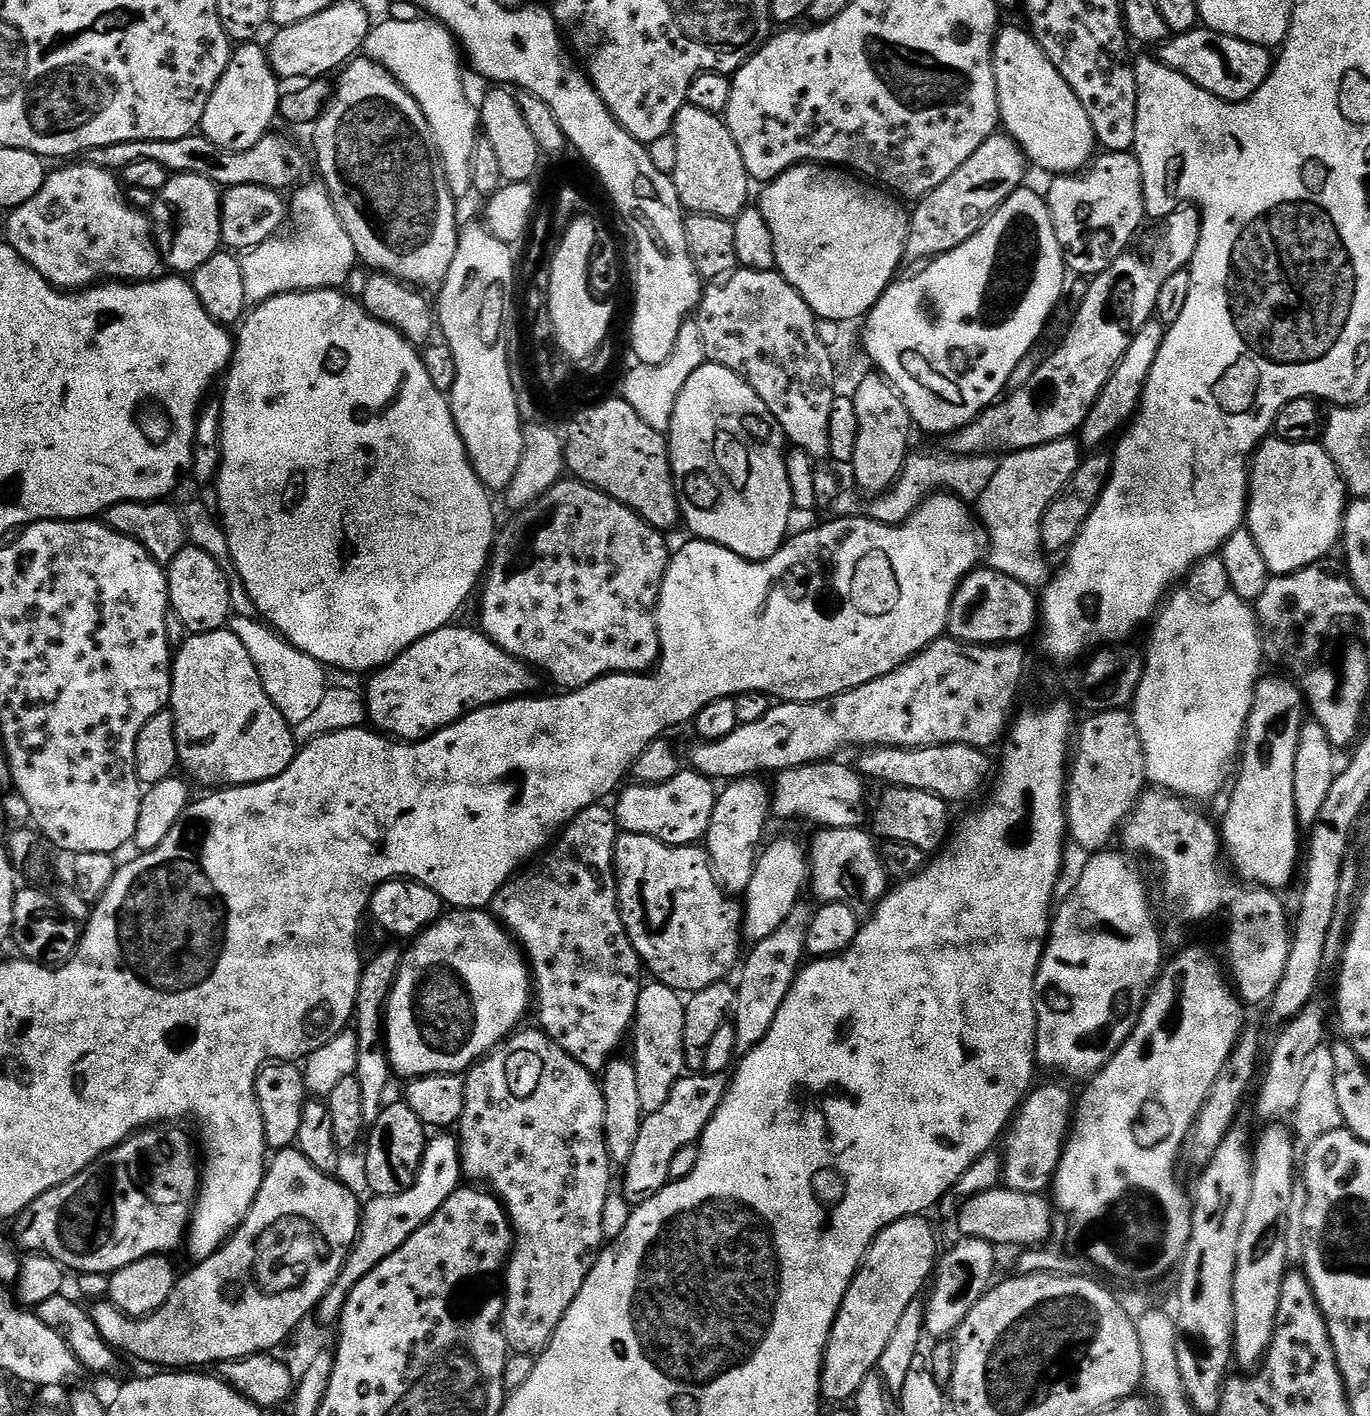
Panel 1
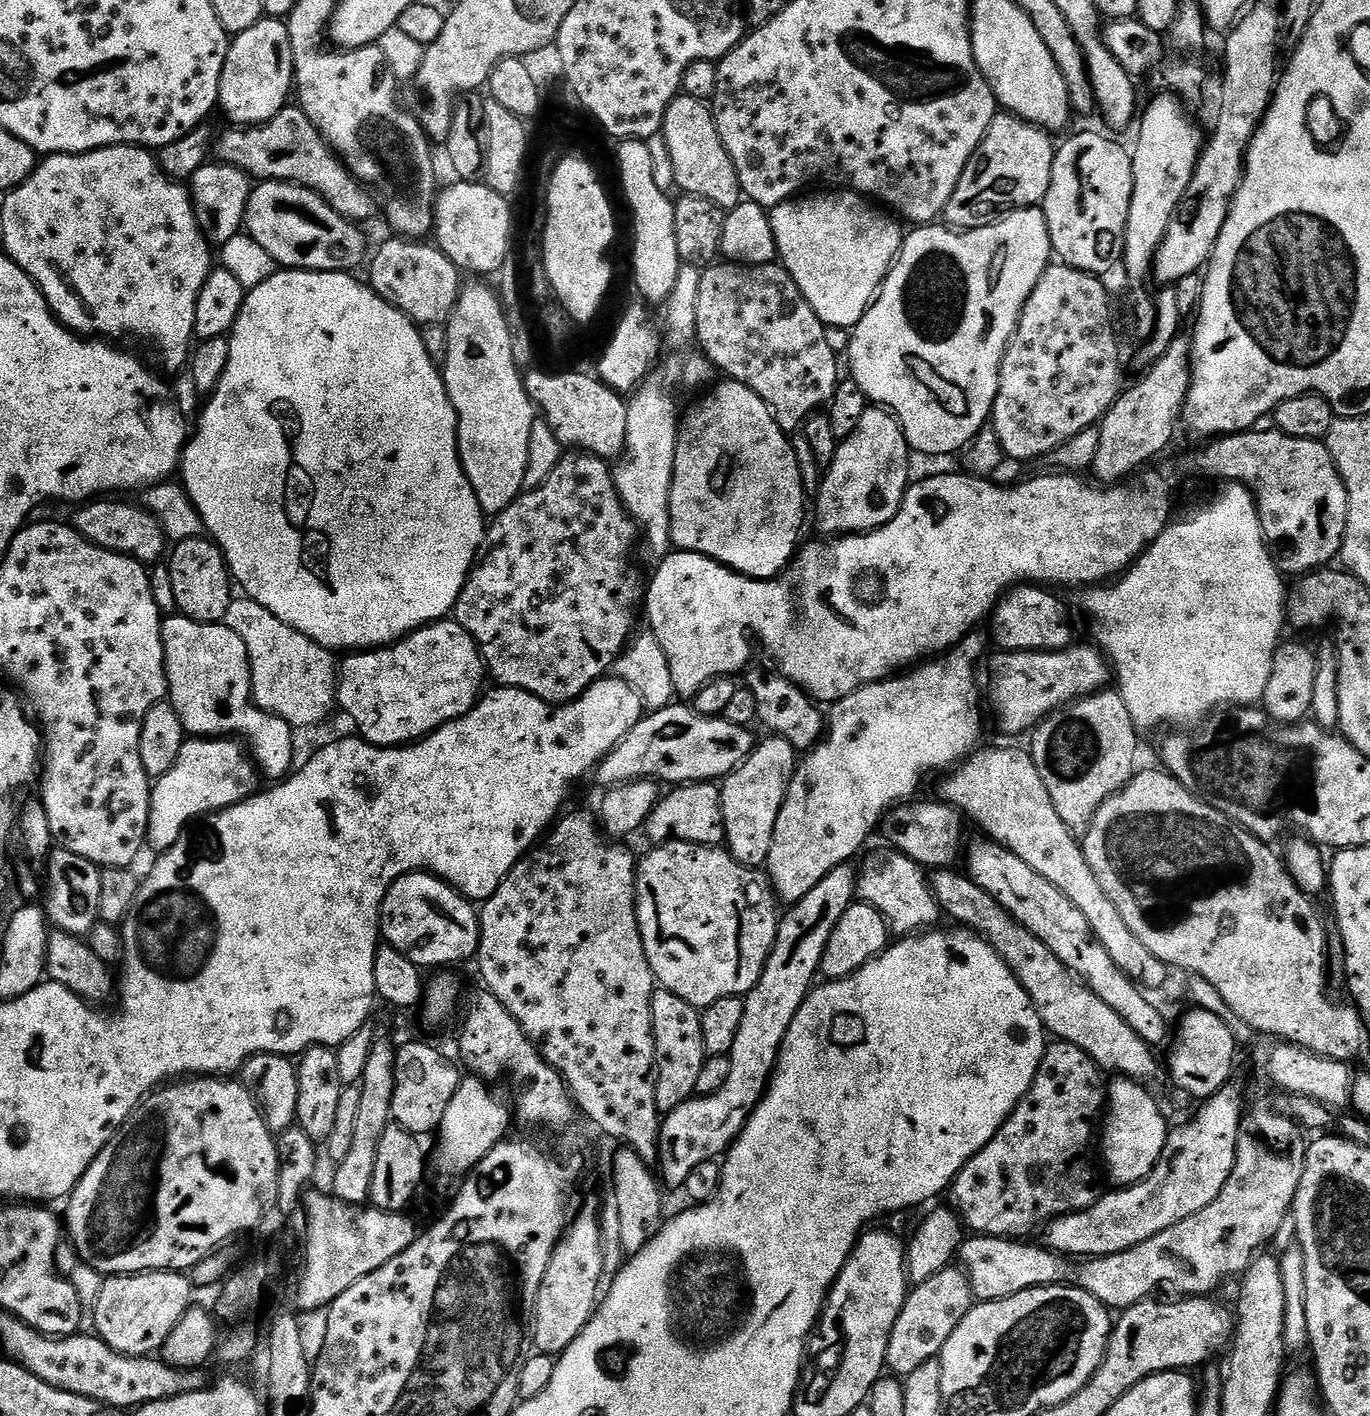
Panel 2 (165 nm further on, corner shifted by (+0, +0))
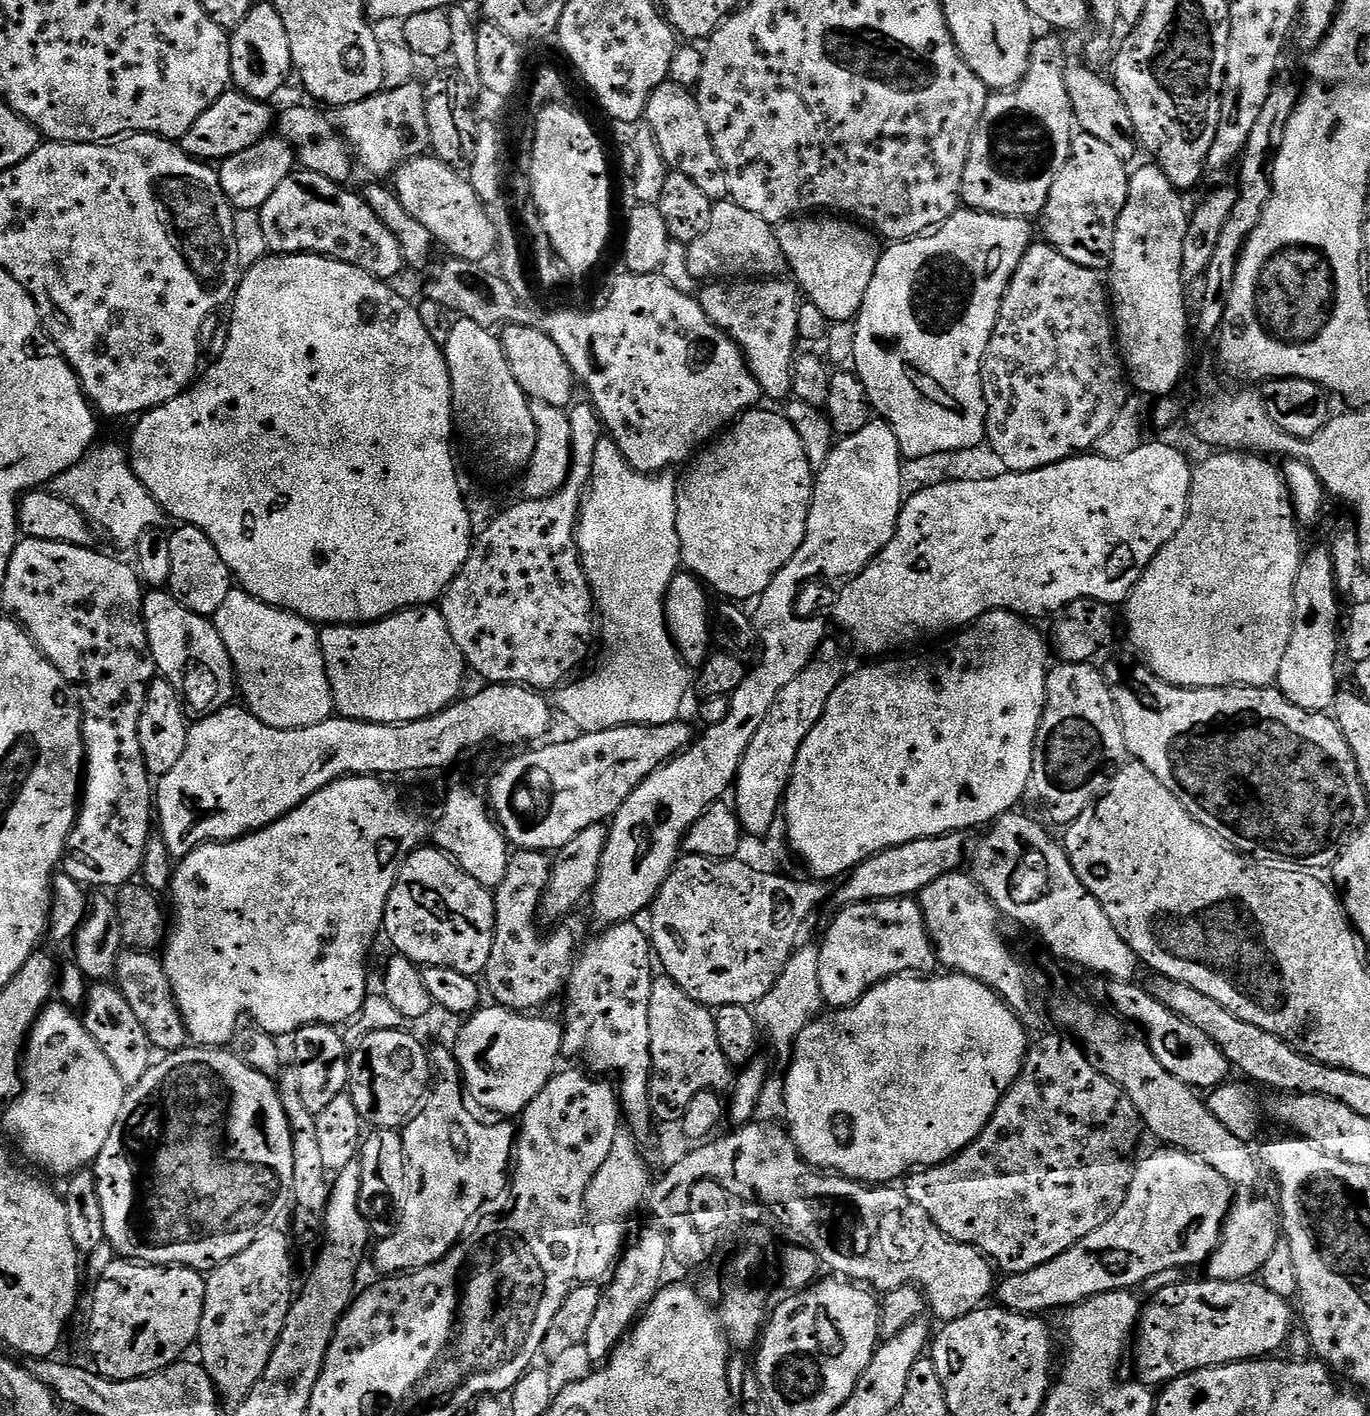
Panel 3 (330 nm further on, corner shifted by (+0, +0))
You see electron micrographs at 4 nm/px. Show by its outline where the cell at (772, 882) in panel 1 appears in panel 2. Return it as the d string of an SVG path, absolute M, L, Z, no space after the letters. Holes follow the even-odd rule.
M976 635L965 636L955 648L948 649L947 652L931 662L921 663L903 674L893 675L891 678L880 680L876 684L862 686L831 705L826 716L826 731L820 743L803 753L802 759L797 763L792 779L788 782L788 792L784 796L782 810L774 822L774 838L770 842L766 873L768 879L771 880L773 891L783 903L785 900L785 905L791 906L797 904L802 898L806 898L806 894L810 894L810 890L814 890L814 886L818 886L818 882L822 882L822 878L826 878L826 874L830 874L830 870L834 870L840 864L849 863L853 859L851 856L858 855L860 847L867 842L868 835L872 831L874 833L877 831L880 821L884 819L885 812L890 811L897 804L911 801L915 797L912 795L919 790L920 783L923 782L927 772L941 771L940 773L943 773L959 764L960 761L968 759L973 752L981 747L980 708L976 703L982 700L982 696L981 693L980 696L976 693L976 663L979 662L980 655L984 652L984 640Z

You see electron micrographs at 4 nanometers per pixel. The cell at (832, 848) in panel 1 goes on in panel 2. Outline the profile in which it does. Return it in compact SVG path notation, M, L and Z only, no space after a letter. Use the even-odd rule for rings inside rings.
M888 850L885 856L872 856L859 869L856 877L856 896L863 903L872 904L886 922L893 937L903 938L932 930L942 920L940 903L932 893L932 885L925 869L918 862L906 858L902 853Z

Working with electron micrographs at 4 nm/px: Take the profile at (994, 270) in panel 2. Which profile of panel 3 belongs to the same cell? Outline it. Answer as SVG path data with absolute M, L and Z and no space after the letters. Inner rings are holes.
M961 210L955 212L945 224L922 236L915 236L912 240L892 242L881 251L880 261L874 270L874 278L870 278L870 286L866 290L866 298L860 307L860 315L856 317L856 338L854 340L854 354L851 363L860 381L866 386L868 401L872 404L872 411L879 419L885 421L894 430L900 443L900 454L905 461L924 458L926 455L942 454L966 450L968 447L985 443L986 425L988 422L988 407L984 401L984 380L980 376L984 368L984 355L988 349L990 338L994 334L994 326L998 318L1000 303L1016 267L1022 262L1028 245L1033 243L1032 228L1027 219L1022 216L995 216L989 212L973 212Z

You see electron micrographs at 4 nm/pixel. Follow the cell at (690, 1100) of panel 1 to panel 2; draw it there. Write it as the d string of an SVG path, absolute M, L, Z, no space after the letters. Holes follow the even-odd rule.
M851 863L840 864L806 898L802 898L797 904L791 905L787 909L788 913L779 917L779 928L777 930L776 941L769 952L768 960L765 962L764 969L761 970L761 977L752 988L749 994L743 997L744 1013L742 1014L742 1026L738 1026L738 1034L734 1038L732 1051L728 1053L730 1062L730 1072L726 1074L726 1082L714 1094L709 1096L695 1095L692 1099L682 1102L674 1110L670 1110L660 1122L660 1154L658 1165L660 1164L659 1179L663 1187L683 1189L687 1175L694 1166L699 1166L701 1162L707 1160L716 1160L727 1153L729 1147L736 1137L740 1135L745 1122L751 1116L752 1111L756 1109L761 1097L768 1089L768 1081L772 1078L772 1071L776 1069L776 1060L780 1056L780 1047L786 1038L786 1030L790 1022L794 1022L794 1014L802 1006L802 1002L807 998L809 992L814 987L814 981L817 979L822 962L822 954L826 950L826 942L830 940L830 934L834 926L838 926L838 918L854 902L856 896L856 877L857 869Z

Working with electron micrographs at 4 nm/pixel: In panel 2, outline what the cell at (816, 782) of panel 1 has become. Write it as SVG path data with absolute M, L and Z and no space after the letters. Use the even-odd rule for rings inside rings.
M905 802L897 804L890 811L885 812L884 819L878 828L889 840L891 847L902 853L906 858L918 862L925 870L939 870L952 868L955 860L962 856L960 839L964 836L964 828L960 825L961 813L951 804L935 802L936 804L916 804Z

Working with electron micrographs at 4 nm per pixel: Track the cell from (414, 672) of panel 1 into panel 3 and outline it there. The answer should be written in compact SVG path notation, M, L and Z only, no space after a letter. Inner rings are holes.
M436 606L405 608L373 624L319 629L335 711L345 720L405 724L425 720L461 699L466 661Z

